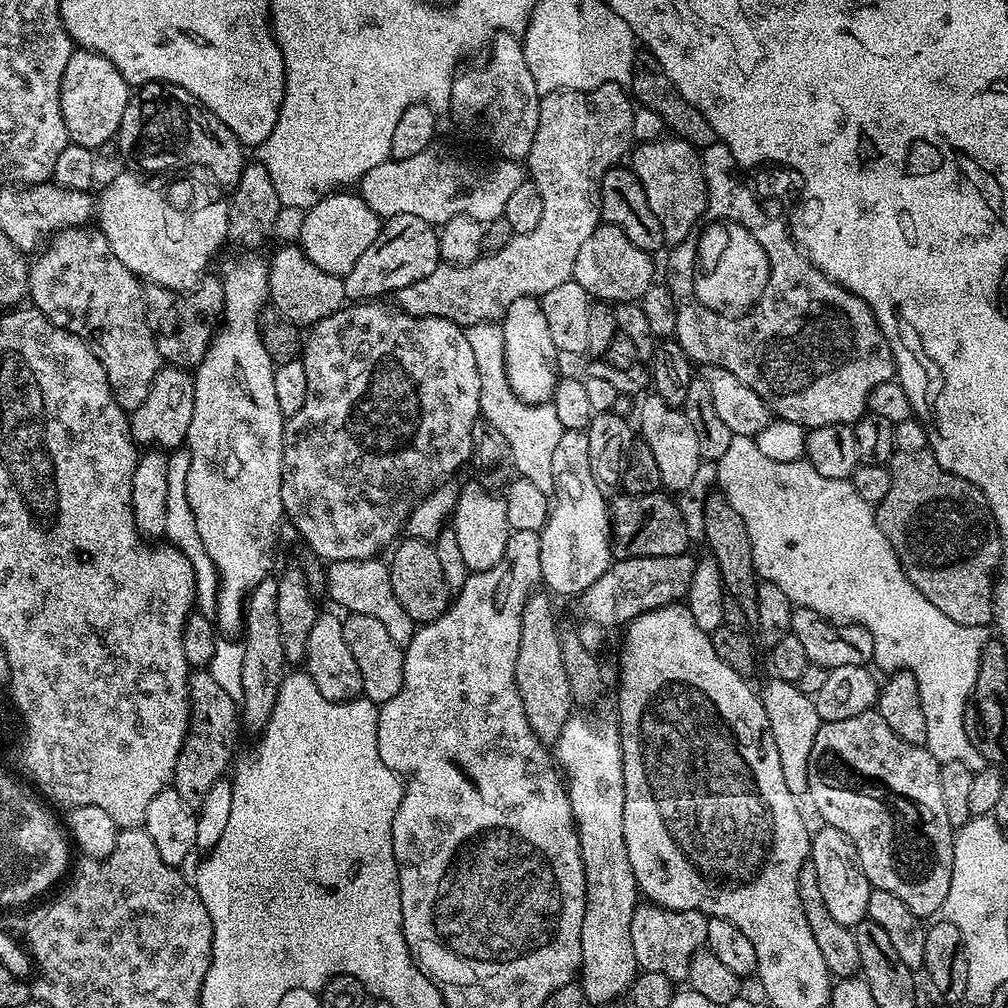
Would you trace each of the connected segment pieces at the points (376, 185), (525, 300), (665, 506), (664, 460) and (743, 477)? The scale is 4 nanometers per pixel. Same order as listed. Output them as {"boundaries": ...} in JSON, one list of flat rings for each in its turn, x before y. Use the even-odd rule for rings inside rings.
{"boundaries":[[[414,154,414,158,384,160,358,181,358,194,381,218,414,214,433,226,442,226,450,218,460,216,460,208,464,208,464,204,460,204,460,192,456,192,456,176,452,176,452,172,436,172,436,156]],[[535,296,518,298,499,321,504,343,506,378,518,398,527,404,547,404,558,379,556,359,558,353,550,338,550,329,542,314,542,306]],[[663,491,630,496,619,494,610,500,612,555,617,560,639,556,683,556,688,549,688,524,671,495]],[[655,394,645,395,641,400,644,401,640,404,638,432,646,442,646,446,650,446,650,451,658,462,658,474,662,474,662,485,672,494,684,492,695,482,696,475,702,467,698,438,681,409,662,402,662,398]],[[733,436,730,446,726,449,726,454,722,454,722,458,716,461,714,468,716,468,717,489,722,491,725,499,730,502,730,506,734,506,734,510,738,510,742,522,746,522,746,534,750,534,750,550,754,554,757,577,760,580,774,582,774,586,781,588,786,594,786,598,790,598,796,608,814,610,824,619,833,621,840,626,861,624,872,635,870,637,872,645,871,659,874,664,876,660,877,666,884,671,884,674,903,670,911,672,916,677,918,694,922,698,922,714,926,714,926,747,928,752,934,754,934,758,940,761,941,764,962,762,962,766,973,770,985,767,986,762,982,758,982,754,978,754,978,750,974,750,974,746,968,737,969,721,964,720,964,711,969,711,970,708,970,697,974,690,974,682,978,678,978,662,982,658,982,650,990,638,989,629,985,626,962,626,958,622,953,622,951,618,946,618,946,614,942,614,942,610,938,610,938,606,934,606,934,602,927,600,912,585,910,578,904,573,904,567,900,565,900,559,896,557,896,551,890,546,886,534,882,534,882,530,878,526,875,507,868,504,866,498,862,498,862,494,858,494,858,490,854,490,851,479,822,478,822,474,818,474,818,470,814,470,814,466,804,458,790,462,778,462,766,458,758,450,755,439,750,436]]]}

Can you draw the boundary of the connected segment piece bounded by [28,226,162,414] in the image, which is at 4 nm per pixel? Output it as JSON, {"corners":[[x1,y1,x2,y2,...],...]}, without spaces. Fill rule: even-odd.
{"corners":[[96,226,64,228,39,249,35,259,28,269,31,303,47,320,82,338,90,350,94,350,98,362,102,362,102,370,106,370,113,398,125,412,132,413,142,406,142,402,146,402,146,394,150,394,150,386,162,367,154,333,148,325,148,305,144,303,144,284,140,277,118,262,118,254,110,250,110,242,106,242]]}

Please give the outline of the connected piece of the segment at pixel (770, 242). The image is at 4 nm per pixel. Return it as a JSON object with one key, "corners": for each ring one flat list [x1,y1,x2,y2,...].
{"corners":[[767,211,761,216,734,216,734,218,742,218,758,236,758,224,769,224,764,228,764,236,758,236,760,242,768,248,770,252,770,274,764,282,764,300,760,302,760,308,754,316,742,318,742,320,722,320,716,318,706,302,698,302,694,299,694,234,691,232,686,239,671,249,672,257,668,260,668,277,666,283,672,289,674,294,674,302,676,303,676,313,678,314,678,322,676,323,675,340,682,346,682,350,686,350,686,354,693,362,700,366,711,366,713,368,721,368,722,370,730,370,730,374,734,374,741,382,746,382,746,386,750,386,750,390,754,390,754,394,758,394,767,402,769,409,779,419,789,420,790,422,798,423,805,430,811,430,818,426,830,426,831,424,846,424,849,426,855,425,856,421,868,411,868,399,876,386,882,386,882,382,893,379,896,376,896,358,892,355,892,348,888,344,888,340,882,334,880,323,876,321,876,315,870,310,868,303,862,298,855,296,850,290,840,287,828,277,822,274,822,270,818,270,809,264,808,257,800,251,796,241,785,239,781,225]]}

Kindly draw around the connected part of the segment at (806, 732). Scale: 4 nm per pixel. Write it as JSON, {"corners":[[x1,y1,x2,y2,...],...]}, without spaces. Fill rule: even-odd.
{"corners":[[796,682,773,683,772,693,763,697,768,712,768,729,772,732,774,746,778,746,778,758,782,762,782,778,790,794,797,798,808,796,808,763,810,750,814,750,814,738,818,738,820,715,813,697,807,696]]}

